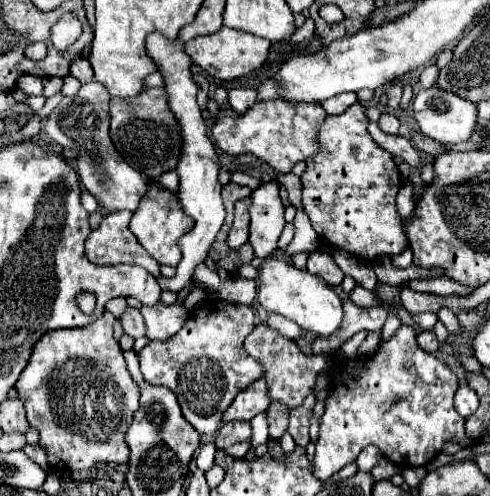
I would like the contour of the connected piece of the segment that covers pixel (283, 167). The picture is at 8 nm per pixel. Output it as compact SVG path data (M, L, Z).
M280 99L256 103L244 115L236 115L230 107L222 107L212 127L216 147L226 155L252 153L268 163L276 173L288 173L296 163L316 155L318 127L324 123L326 111L314 103L284 103Z

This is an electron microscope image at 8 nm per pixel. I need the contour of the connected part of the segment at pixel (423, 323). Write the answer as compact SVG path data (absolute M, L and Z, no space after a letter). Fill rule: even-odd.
M424 312L422 315L414 315L412 319L414 319L414 323L423 330L431 329L438 321L437 315L431 312Z

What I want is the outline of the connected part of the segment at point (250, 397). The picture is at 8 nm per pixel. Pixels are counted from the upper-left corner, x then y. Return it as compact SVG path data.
M256 379L256 383L250 383L244 391L236 395L232 405L226 409L222 421L250 421L254 415L264 413L270 405L268 389L264 379Z

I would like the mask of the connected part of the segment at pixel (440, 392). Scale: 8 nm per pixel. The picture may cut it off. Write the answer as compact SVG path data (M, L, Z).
M400 325L388 341L380 343L370 357L360 359L356 367L348 357L334 357L330 365L330 393L324 401L326 411L320 419L312 467L318 479L328 479L352 463L360 449L368 445L376 445L398 467L428 463L442 451L446 439L456 437L462 439L464 447L472 445L464 431L464 417L454 409L456 375L444 361L418 347L410 325Z

